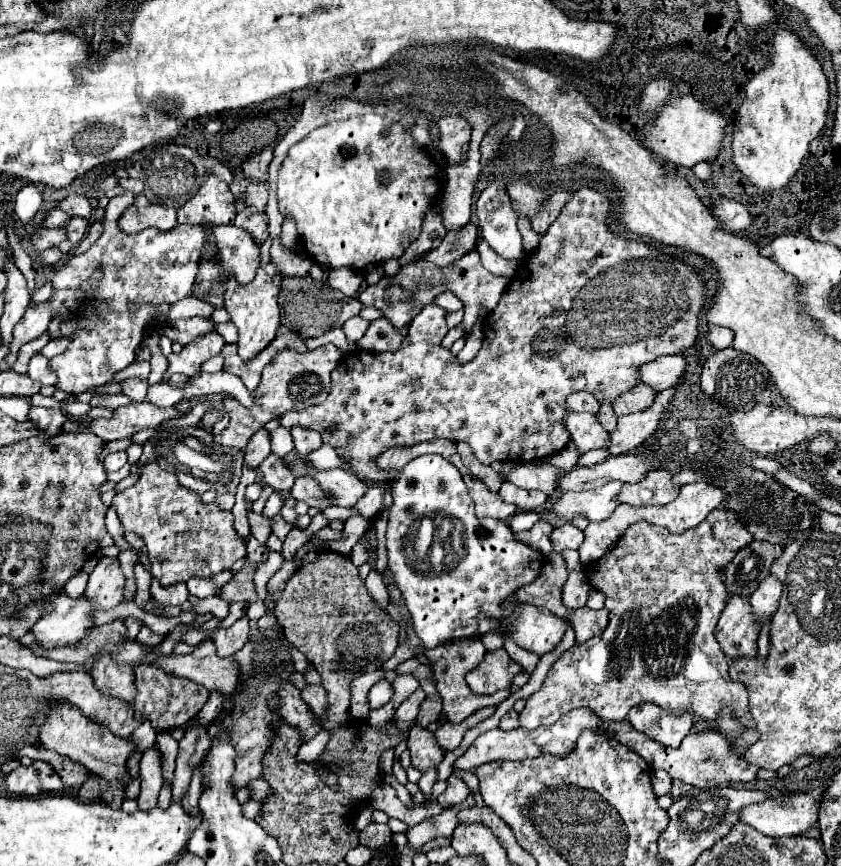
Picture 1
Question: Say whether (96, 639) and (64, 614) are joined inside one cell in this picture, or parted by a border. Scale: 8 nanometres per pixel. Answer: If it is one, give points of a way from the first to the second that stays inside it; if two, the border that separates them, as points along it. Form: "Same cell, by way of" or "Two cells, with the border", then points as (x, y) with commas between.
Two cells, with the border (31, 632), (38, 640), (38, 643), (43, 645), (43, 648), (53, 649), (75, 645), (80, 639), (86, 637), (95, 626)

